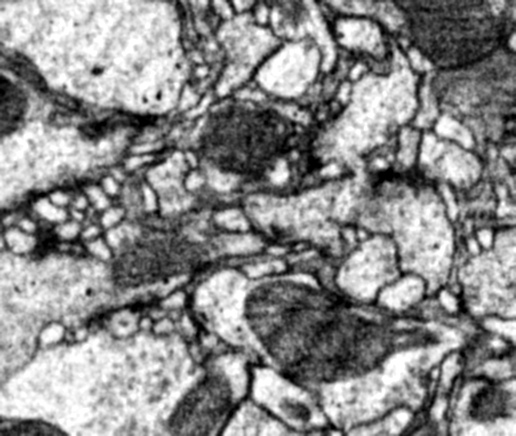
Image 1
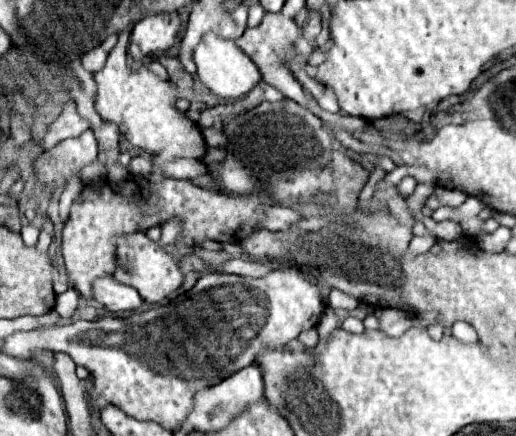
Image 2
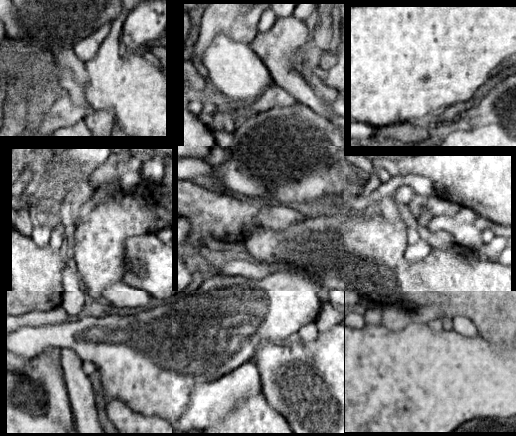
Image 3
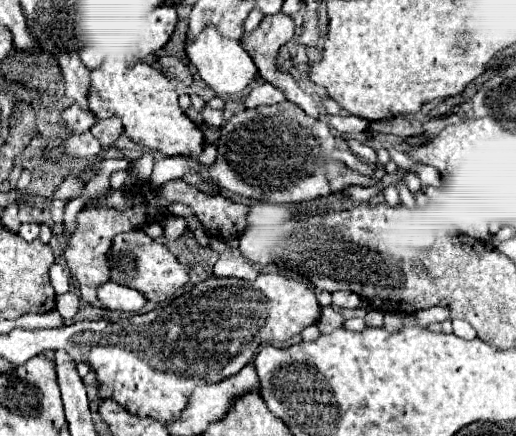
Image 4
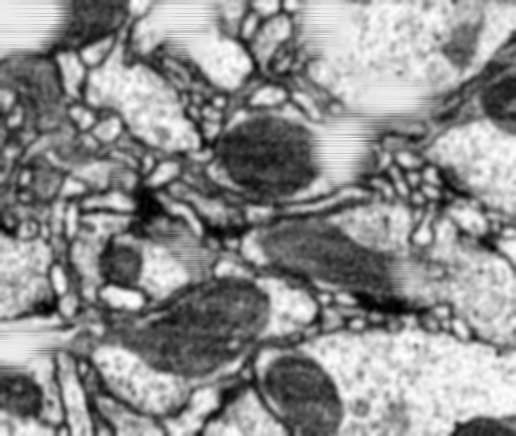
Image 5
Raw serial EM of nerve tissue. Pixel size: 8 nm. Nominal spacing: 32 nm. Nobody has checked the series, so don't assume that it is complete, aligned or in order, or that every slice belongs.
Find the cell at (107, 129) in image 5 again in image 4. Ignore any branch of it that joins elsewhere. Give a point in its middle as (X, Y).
(108, 132)

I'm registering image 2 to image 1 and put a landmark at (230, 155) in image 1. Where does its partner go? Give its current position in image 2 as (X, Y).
(285, 155)

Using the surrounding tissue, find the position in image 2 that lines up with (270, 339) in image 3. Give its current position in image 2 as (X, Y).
(271, 343)

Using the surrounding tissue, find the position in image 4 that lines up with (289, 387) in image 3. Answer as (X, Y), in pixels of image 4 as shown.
(290, 391)

